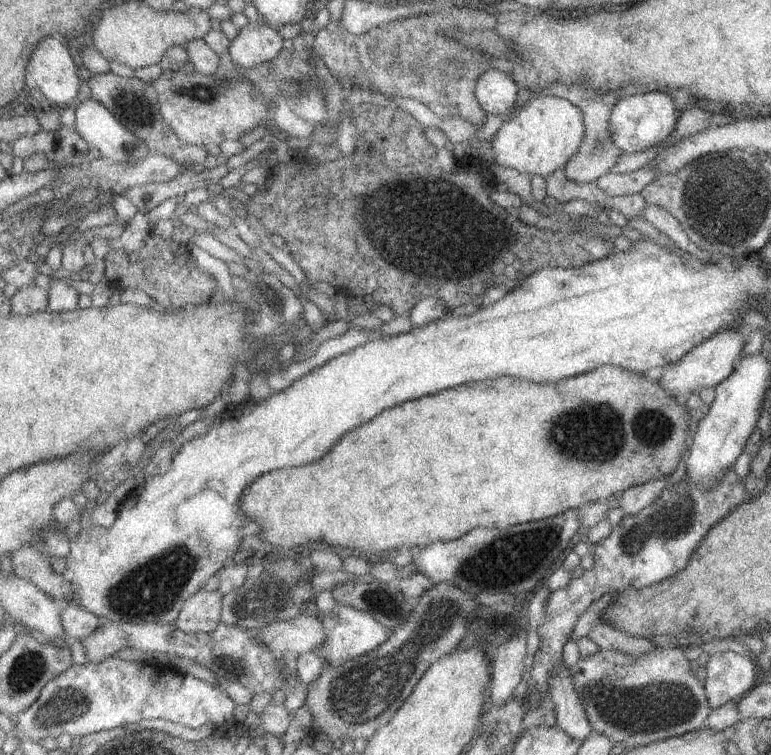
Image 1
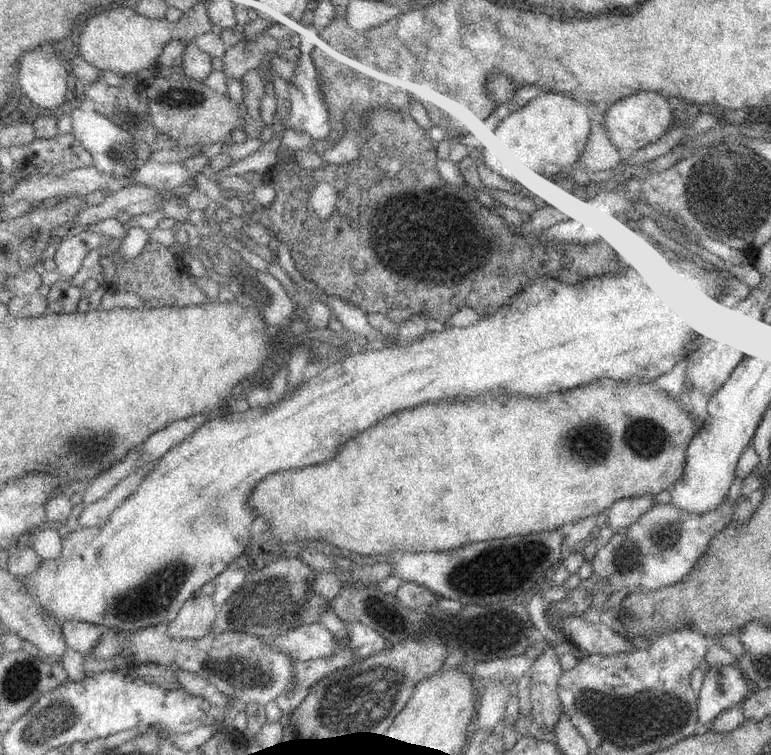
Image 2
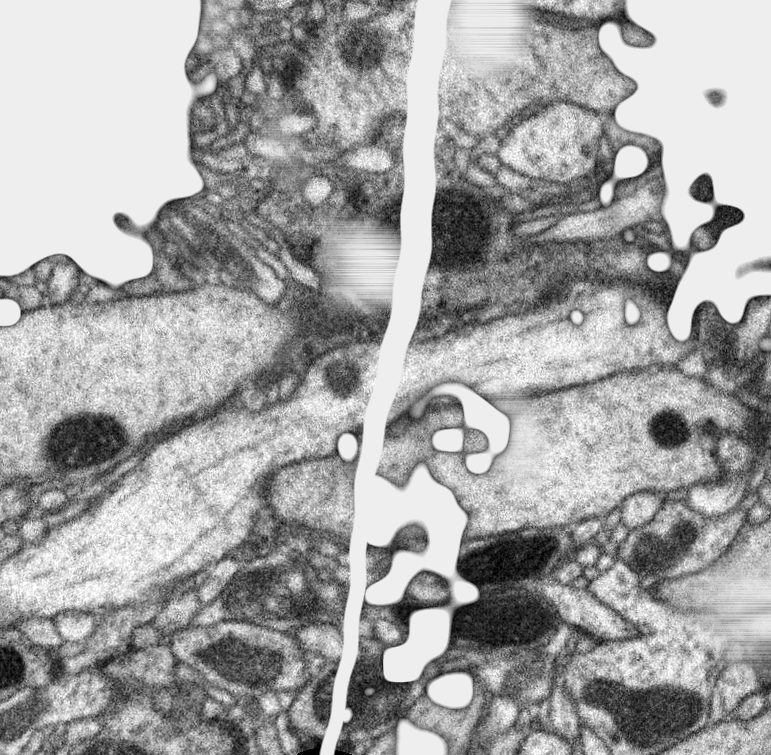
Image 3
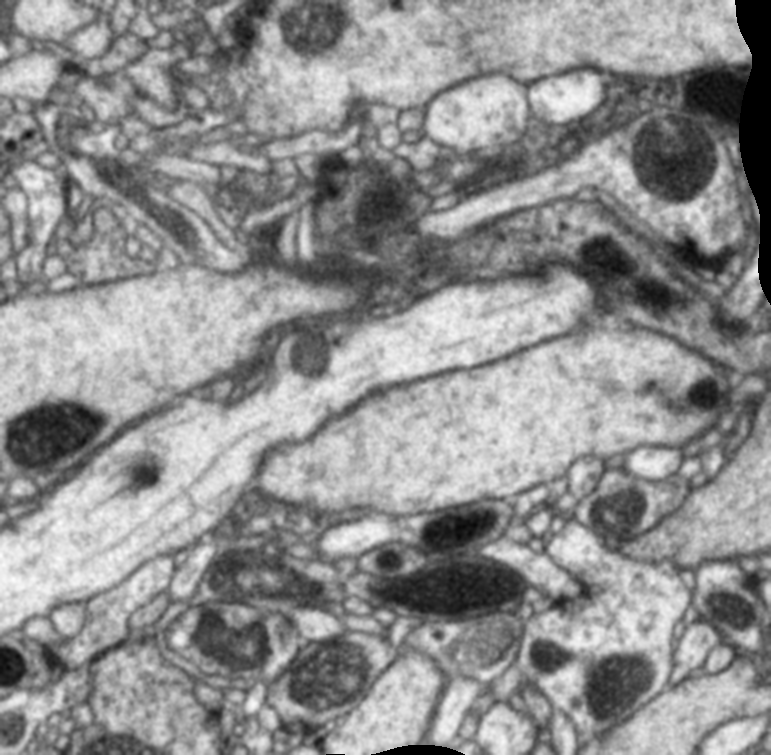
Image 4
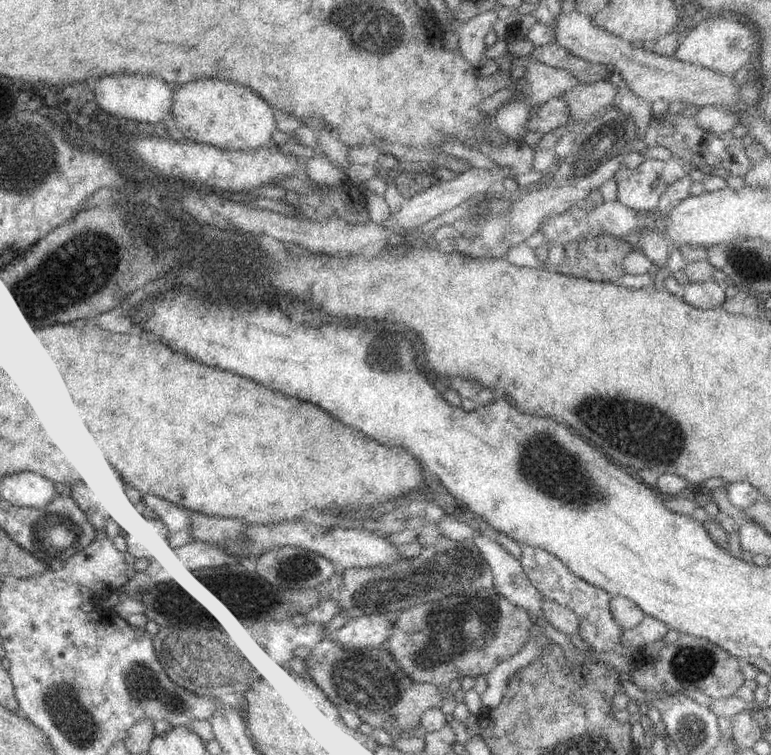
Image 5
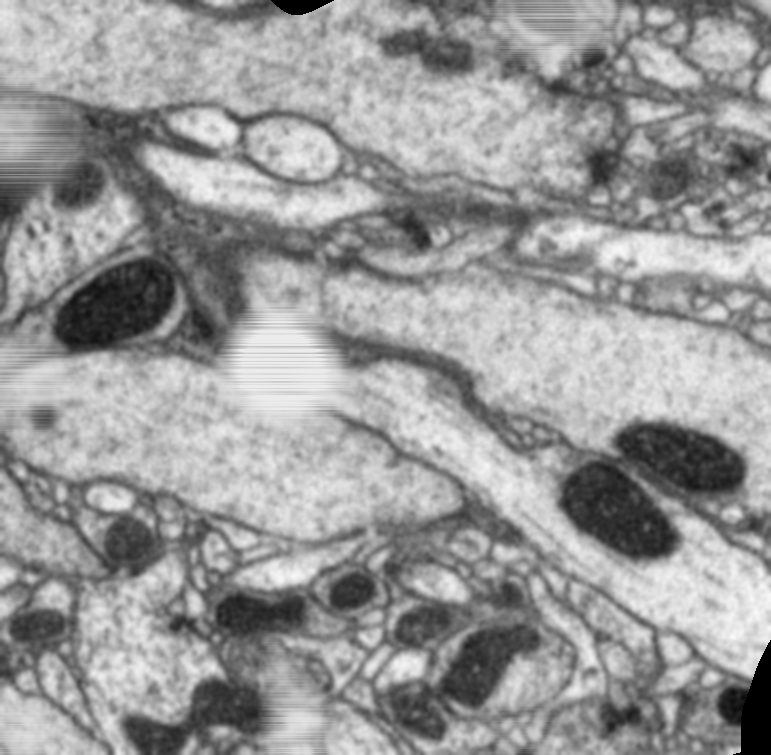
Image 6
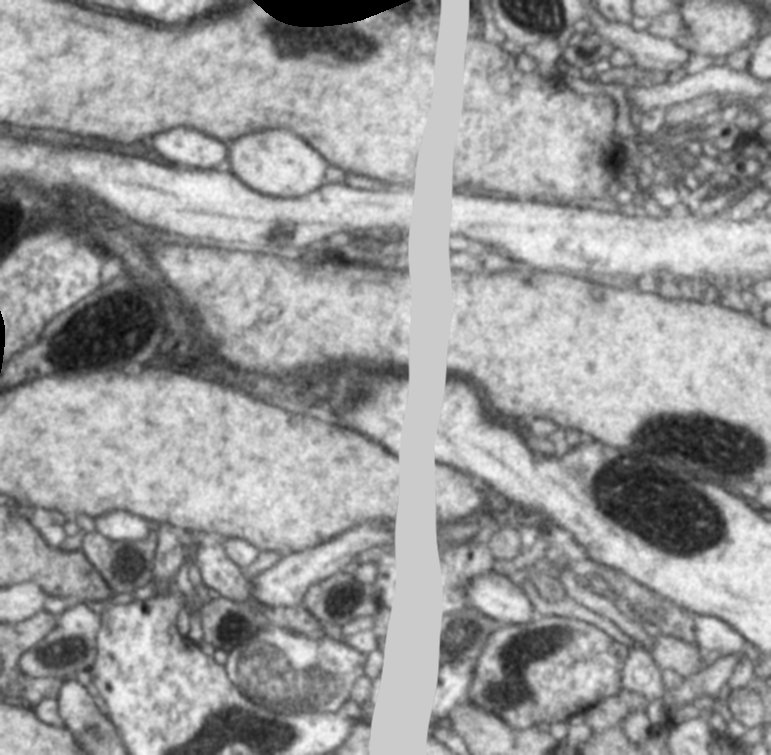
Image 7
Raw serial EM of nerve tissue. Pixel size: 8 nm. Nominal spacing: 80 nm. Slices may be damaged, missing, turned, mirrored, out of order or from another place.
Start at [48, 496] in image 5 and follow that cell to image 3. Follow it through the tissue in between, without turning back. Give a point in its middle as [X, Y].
[715, 499]

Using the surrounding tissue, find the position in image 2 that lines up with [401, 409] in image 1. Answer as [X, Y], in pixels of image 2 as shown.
[397, 416]

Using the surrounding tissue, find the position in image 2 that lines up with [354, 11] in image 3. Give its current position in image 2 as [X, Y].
[366, 10]

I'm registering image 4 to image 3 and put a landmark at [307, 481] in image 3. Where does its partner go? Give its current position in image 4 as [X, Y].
[277, 462]

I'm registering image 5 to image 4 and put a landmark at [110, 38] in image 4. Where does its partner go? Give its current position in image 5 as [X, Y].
[569, 44]

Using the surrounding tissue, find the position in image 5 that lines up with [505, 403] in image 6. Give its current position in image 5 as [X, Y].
[449, 369]

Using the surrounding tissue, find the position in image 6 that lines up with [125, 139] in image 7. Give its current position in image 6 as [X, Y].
[145, 116]

